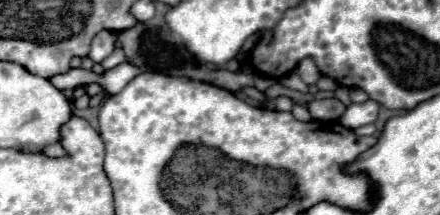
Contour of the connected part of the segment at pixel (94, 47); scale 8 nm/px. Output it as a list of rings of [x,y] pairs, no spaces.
[[[101,30],[93,42],[91,42],[91,52],[89,52],[89,58],[93,62],[103,62],[113,50],[115,50],[115,40],[117,40],[117,34],[111,32],[111,30]]]

